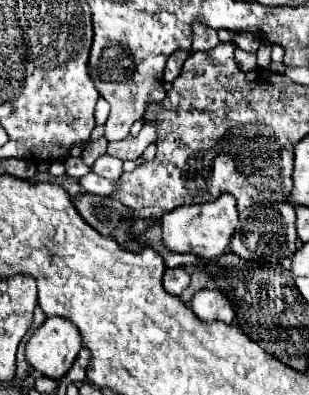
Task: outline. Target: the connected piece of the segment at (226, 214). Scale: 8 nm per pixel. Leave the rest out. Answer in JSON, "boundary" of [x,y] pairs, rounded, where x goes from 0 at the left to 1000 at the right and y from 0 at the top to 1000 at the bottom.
{"boundary":[[[728,489],[689,514],[592,519],[592,524],[528,544],[521,559],[528,559],[528,615],[547,635],[618,641],[644,656],[702,656],[735,635],[741,610],[761,590],[773,544],[767,544],[767,524],[761,524],[761,499]]]}

